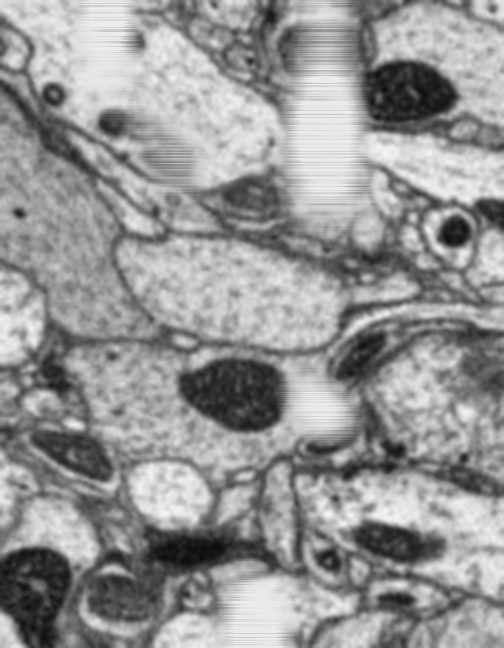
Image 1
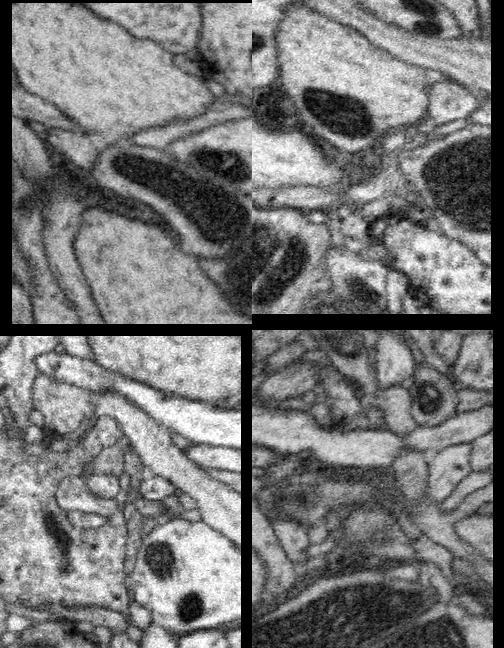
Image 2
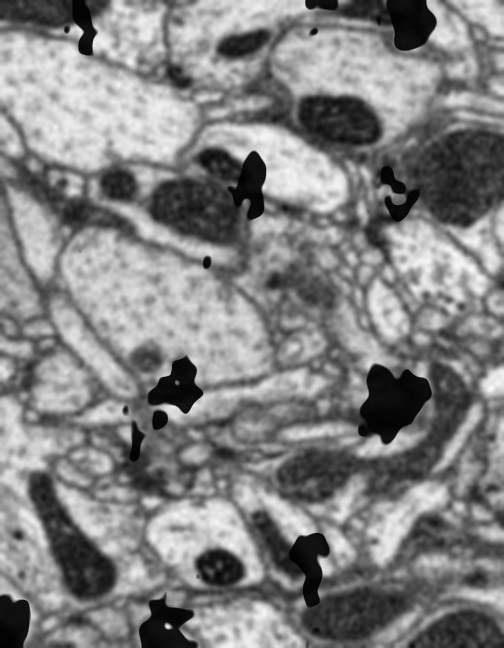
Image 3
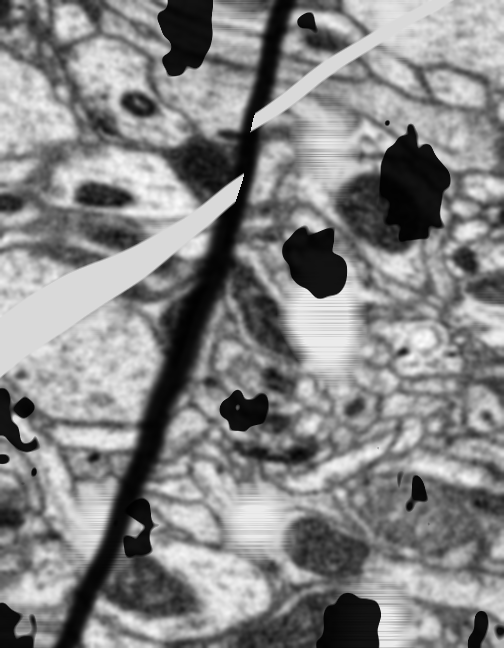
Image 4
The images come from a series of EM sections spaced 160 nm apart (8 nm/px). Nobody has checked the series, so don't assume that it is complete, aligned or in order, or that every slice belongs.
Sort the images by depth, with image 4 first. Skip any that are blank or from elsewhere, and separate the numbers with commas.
4, 2, 3, 1

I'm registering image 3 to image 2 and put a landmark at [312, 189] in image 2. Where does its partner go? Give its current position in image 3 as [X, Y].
[306, 192]

